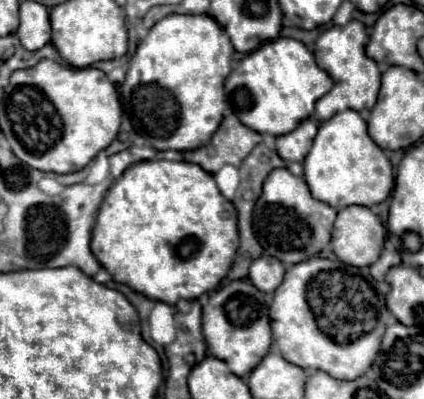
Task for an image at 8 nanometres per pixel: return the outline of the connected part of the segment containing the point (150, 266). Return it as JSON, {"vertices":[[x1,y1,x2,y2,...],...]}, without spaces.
{"vertices":[[166,159,134,163,114,181,100,205,92,231,92,253,114,281,132,287,148,299,168,305,176,305,180,299,198,299,202,293,216,289,228,275,238,249,236,217,224,217,224,203,226,197,218,193,214,177,200,165]]}

